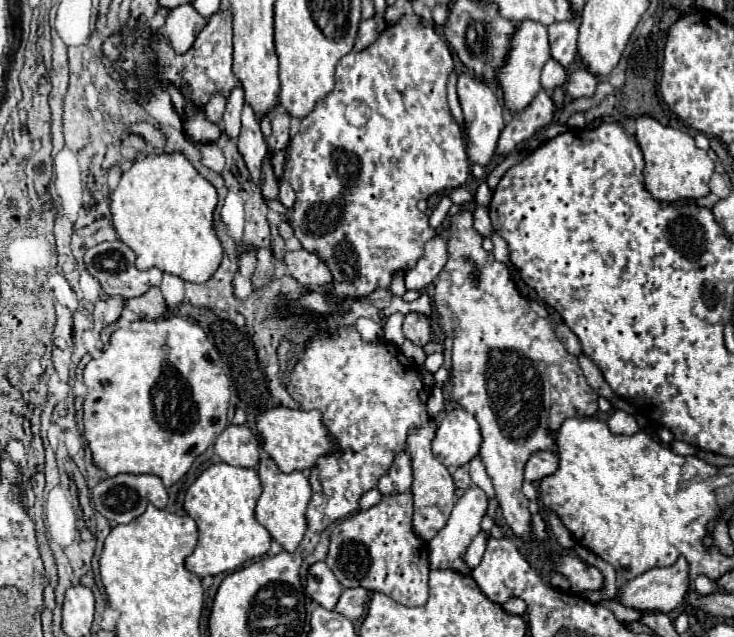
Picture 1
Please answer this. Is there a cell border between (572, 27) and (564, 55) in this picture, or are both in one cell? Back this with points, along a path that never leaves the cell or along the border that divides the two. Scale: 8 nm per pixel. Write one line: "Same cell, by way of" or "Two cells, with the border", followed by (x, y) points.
Same cell, by way of (567, 56)

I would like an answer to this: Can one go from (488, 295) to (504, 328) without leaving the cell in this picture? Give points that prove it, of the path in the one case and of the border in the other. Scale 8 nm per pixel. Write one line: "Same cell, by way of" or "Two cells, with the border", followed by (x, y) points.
Same cell, by way of (494, 312)

